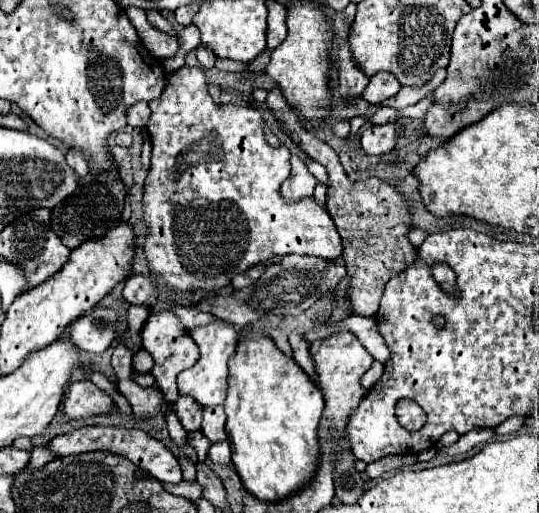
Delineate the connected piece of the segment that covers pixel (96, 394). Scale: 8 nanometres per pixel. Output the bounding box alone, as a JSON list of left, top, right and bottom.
[62,380,114,420]

